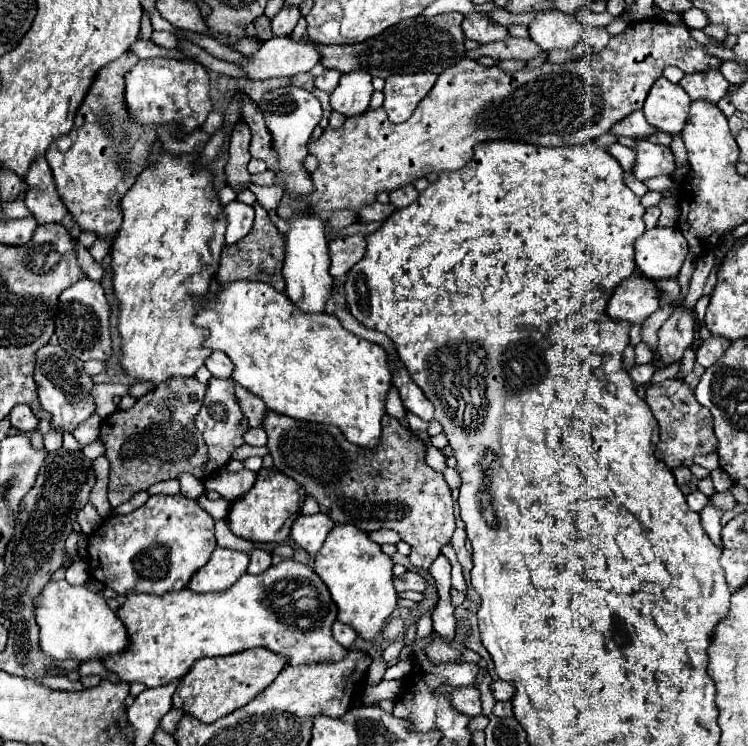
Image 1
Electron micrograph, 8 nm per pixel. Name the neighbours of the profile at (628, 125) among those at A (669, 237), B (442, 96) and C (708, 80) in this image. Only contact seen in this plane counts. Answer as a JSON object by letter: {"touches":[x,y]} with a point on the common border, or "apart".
{"A":"apart","B":{"touches":[623,117]},"C":"apart"}

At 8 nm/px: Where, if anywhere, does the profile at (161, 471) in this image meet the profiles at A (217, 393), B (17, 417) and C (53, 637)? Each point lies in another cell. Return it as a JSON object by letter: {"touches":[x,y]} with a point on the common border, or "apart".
{"A":{"touches":[200,432]},"B":"apart","C":"apart"}

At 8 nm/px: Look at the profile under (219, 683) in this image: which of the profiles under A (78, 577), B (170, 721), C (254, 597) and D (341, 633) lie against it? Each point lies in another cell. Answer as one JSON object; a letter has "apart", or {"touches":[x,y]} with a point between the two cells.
{"A":"apart","B":{"touches":[180,709]},"C":{"touches":[235,653]},"D":"apart"}

